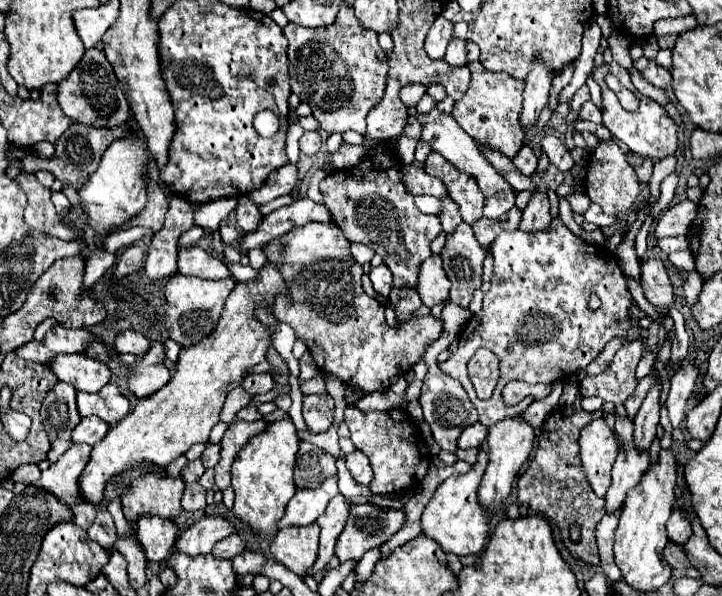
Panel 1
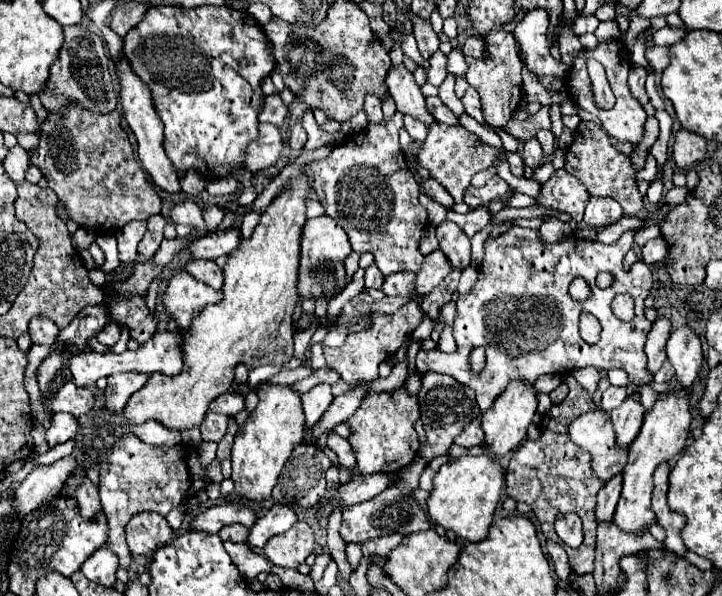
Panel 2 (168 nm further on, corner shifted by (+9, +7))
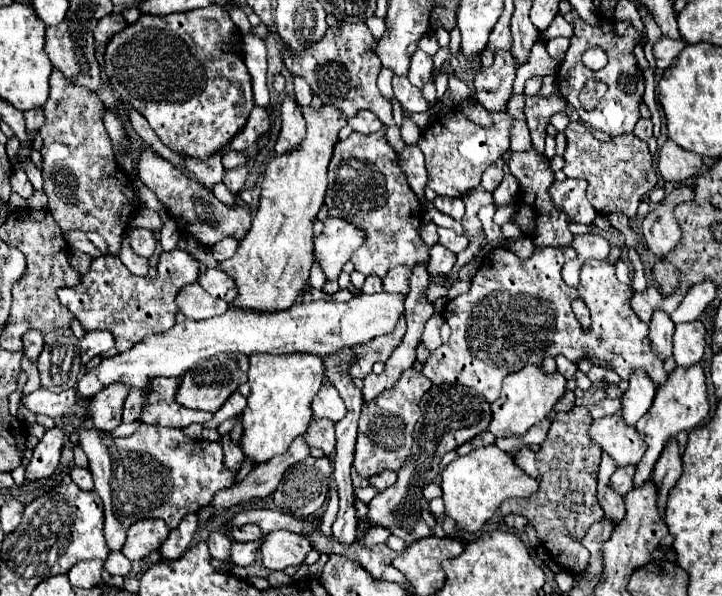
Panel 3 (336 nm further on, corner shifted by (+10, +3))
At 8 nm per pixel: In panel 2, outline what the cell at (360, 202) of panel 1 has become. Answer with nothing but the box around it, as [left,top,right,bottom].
[309,112,429,276]

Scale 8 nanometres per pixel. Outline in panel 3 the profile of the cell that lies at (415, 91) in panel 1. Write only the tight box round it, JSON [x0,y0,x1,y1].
[408,48,434,88]

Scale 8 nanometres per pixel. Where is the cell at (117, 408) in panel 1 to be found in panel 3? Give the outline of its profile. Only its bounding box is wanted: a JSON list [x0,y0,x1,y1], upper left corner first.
[24,388,78,418]

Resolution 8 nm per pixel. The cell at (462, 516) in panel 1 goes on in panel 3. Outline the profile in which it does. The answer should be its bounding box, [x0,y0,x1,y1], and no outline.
[442,446,538,534]

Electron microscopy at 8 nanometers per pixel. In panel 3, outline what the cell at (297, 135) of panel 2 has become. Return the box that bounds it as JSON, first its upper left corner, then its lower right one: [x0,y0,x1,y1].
[274,98,306,154]

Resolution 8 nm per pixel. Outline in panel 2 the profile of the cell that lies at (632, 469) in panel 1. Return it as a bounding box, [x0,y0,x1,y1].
[611,396,645,446]

